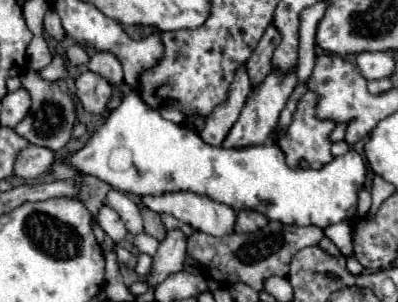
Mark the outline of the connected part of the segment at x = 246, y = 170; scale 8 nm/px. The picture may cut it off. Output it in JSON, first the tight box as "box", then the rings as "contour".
{"box":[70,90,366,228],"contour":[[[134,90],[126,94],[122,106],[118,106],[118,110],[114,110],[108,116],[106,124],[88,138],[84,148],[70,156],[70,164],[74,166],[74,170],[82,170],[88,176],[96,176],[102,182],[110,184],[114,190],[132,196],[140,196],[140,198],[160,196],[178,190],[194,192],[210,200],[222,202],[236,212],[254,210],[264,214],[268,220],[278,220],[282,224],[318,226],[318,228],[328,228],[336,222],[352,218],[358,208],[358,190],[366,182],[366,162],[354,150],[334,158],[322,170],[310,170],[308,166],[300,166],[298,170],[292,170],[286,166],[284,154],[282,150],[278,150],[276,142],[268,140],[264,144],[246,146],[246,148],[210,146],[190,126],[186,124],[180,126],[162,118],[160,112],[156,108],[150,108],[146,102],[142,102],[140,94]]]}

